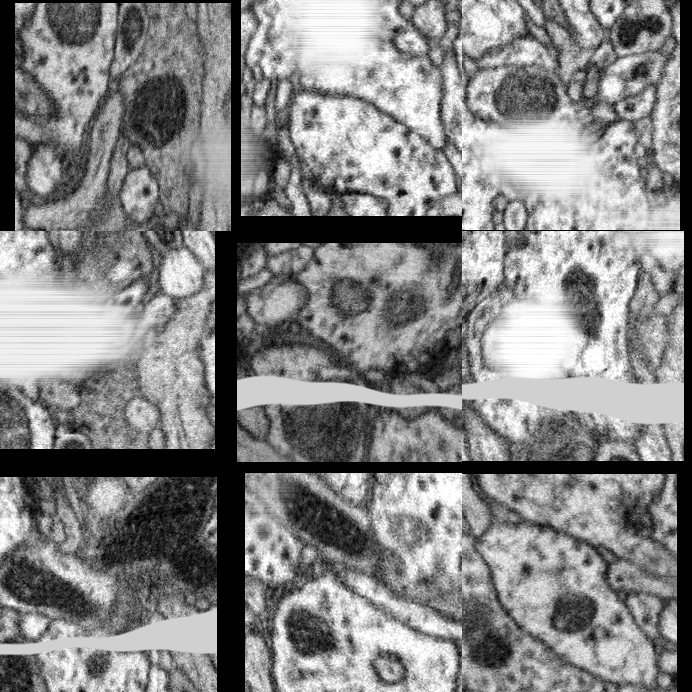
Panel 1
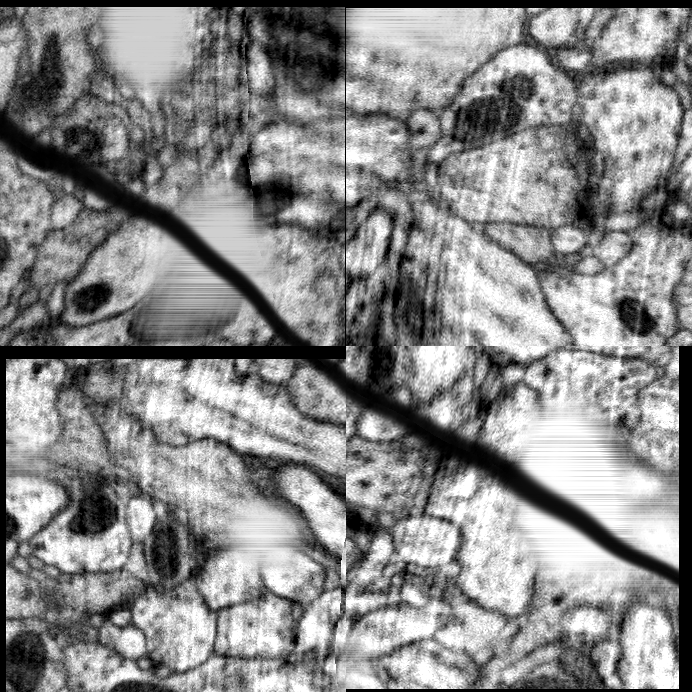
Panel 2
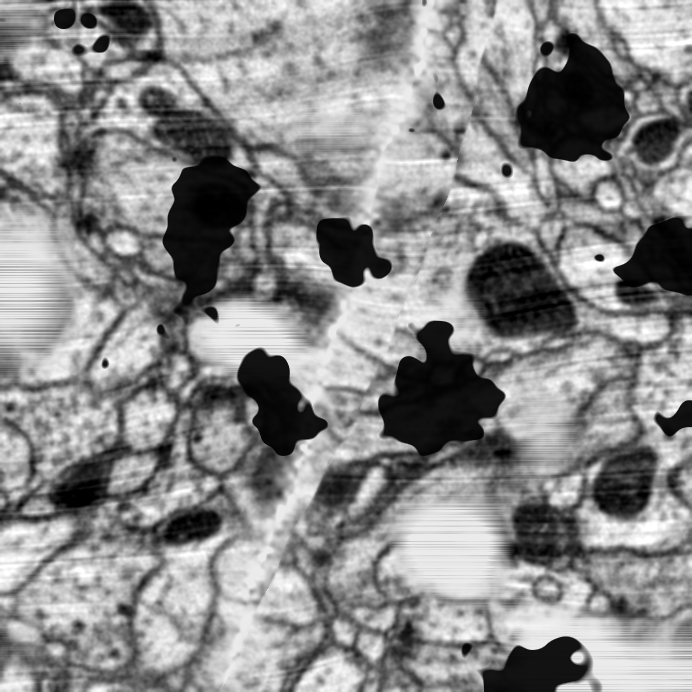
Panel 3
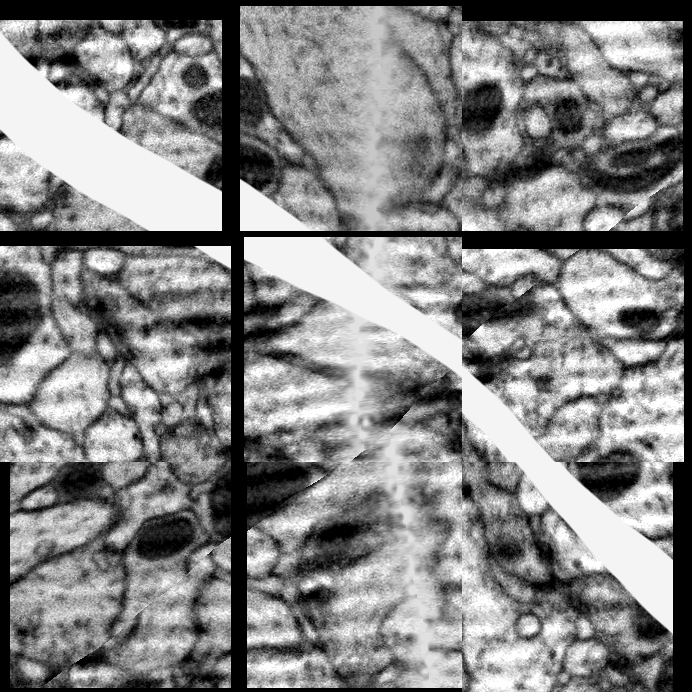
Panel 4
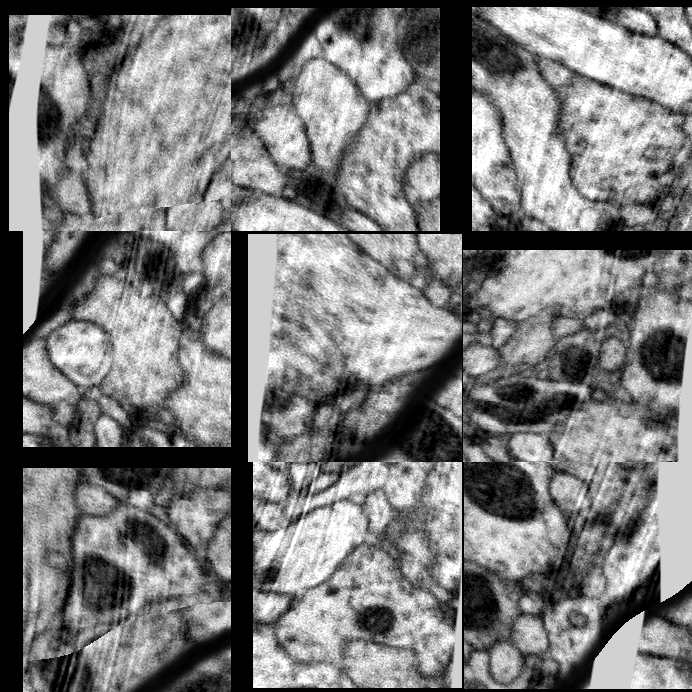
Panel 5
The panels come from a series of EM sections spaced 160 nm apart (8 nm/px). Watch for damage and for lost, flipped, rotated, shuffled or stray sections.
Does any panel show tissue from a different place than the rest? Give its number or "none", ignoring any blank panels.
1

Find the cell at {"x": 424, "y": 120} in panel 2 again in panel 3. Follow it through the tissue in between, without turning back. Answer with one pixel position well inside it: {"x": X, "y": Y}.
{"x": 279, "y": 168}

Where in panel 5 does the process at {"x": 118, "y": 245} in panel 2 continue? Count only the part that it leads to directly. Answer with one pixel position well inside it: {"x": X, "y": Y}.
{"x": 302, "y": 554}

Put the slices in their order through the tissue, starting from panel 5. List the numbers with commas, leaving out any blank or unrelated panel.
5, 4, 3, 2

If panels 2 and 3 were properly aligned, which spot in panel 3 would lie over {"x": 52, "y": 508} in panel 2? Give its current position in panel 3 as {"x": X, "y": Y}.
{"x": 661, "y": 486}

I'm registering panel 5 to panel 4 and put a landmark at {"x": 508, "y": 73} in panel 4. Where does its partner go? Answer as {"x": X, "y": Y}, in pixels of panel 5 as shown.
{"x": 638, "y": 317}

